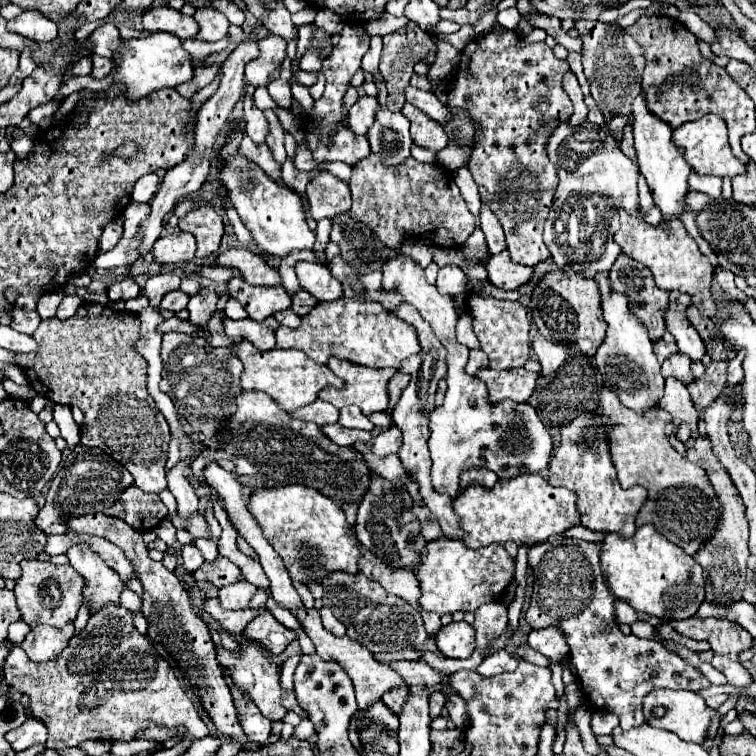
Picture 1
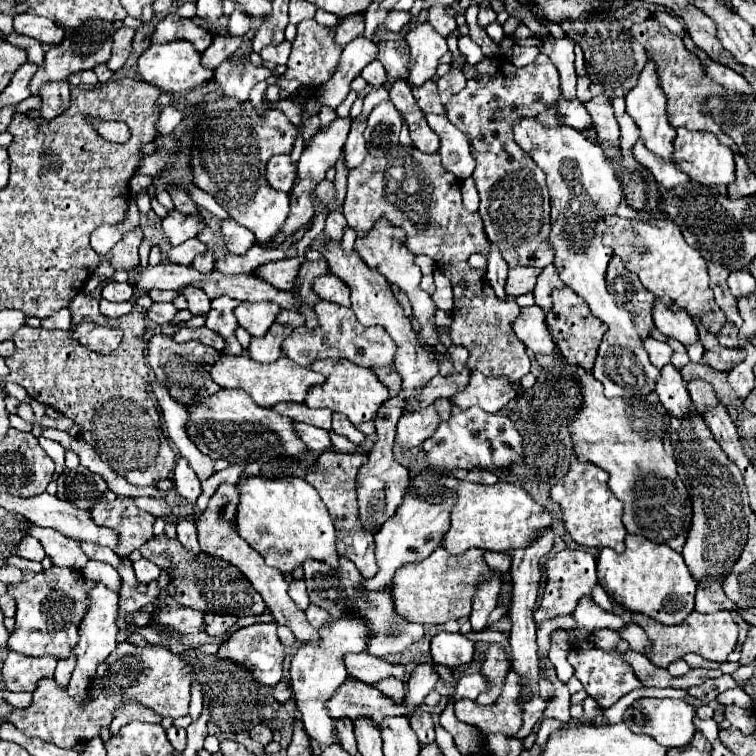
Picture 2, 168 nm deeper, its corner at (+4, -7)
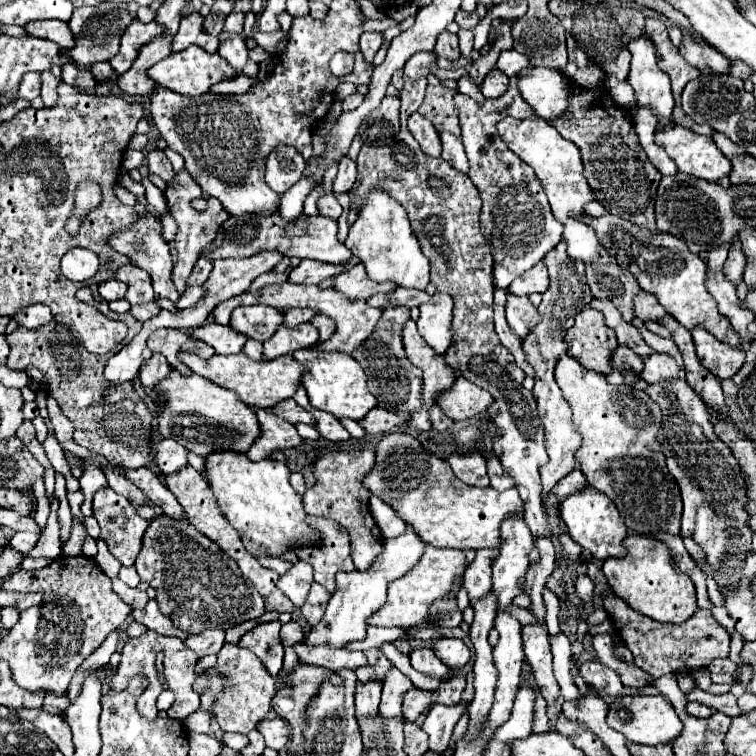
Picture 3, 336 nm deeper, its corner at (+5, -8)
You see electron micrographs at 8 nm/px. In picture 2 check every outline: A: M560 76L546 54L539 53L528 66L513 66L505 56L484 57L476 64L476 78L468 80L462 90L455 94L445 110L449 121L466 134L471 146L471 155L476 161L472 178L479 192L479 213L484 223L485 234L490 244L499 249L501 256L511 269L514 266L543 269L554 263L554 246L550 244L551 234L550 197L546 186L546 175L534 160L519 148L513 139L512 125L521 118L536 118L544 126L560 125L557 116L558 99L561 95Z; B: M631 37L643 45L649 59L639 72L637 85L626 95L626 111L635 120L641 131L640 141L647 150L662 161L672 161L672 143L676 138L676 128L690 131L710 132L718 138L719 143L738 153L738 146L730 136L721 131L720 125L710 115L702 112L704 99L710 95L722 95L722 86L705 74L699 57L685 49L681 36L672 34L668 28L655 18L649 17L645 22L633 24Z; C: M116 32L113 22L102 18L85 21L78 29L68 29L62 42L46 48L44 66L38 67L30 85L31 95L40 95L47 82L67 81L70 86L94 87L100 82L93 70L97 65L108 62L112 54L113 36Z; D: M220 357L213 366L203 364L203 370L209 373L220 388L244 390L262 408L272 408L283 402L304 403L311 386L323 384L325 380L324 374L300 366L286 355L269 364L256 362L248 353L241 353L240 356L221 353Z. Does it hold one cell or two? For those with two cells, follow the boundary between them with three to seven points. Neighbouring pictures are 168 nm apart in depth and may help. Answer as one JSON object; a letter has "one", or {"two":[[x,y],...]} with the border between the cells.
{"A":"one","B":{"two":[[649,58],[657,66],[659,85],[666,98],[668,121],[675,128]]},"C":{"two":[[92,70],[74,71],[67,80]]},"D":"one"}

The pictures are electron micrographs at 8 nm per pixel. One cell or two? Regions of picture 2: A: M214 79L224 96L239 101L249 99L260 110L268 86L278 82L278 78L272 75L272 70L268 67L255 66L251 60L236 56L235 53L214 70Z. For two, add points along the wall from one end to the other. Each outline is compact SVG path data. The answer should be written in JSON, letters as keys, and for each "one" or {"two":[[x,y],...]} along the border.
{"A":{"two":[[272,75],[259,81],[249,91],[249,98]]}}

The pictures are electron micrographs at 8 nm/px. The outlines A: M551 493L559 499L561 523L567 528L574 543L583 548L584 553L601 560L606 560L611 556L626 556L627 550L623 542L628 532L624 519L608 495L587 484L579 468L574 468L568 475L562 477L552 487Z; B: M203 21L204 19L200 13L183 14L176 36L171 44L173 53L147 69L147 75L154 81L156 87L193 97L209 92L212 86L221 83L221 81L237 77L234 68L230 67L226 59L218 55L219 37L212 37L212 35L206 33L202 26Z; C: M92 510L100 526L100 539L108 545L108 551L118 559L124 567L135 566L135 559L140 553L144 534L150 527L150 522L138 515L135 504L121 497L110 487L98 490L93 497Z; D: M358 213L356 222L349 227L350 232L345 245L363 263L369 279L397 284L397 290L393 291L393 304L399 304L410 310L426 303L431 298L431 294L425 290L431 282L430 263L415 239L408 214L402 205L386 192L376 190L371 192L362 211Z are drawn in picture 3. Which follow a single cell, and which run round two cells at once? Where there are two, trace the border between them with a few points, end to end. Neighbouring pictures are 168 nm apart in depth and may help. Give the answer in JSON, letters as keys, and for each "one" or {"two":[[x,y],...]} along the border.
{"A":{"two":[[586,483],[583,487],[568,493],[559,500]]},"B":{"two":[[173,52],[186,48],[190,44],[197,44],[210,52],[216,52]]},"C":"one","D":{"two":[[397,287],[411,287],[424,290]]}}

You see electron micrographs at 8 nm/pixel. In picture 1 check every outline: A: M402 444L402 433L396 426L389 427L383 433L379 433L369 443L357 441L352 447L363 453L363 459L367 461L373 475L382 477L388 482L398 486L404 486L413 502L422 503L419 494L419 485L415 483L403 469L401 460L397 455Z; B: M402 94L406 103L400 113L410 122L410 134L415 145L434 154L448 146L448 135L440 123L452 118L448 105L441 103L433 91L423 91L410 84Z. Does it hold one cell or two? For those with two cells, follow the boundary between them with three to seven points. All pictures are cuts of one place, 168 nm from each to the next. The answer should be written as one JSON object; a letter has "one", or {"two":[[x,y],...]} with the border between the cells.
{"A":{"two":[[372,439],[370,450],[376,456],[382,457],[392,452],[396,454]]},"B":{"two":[[406,102],[410,102],[439,124]]}}

